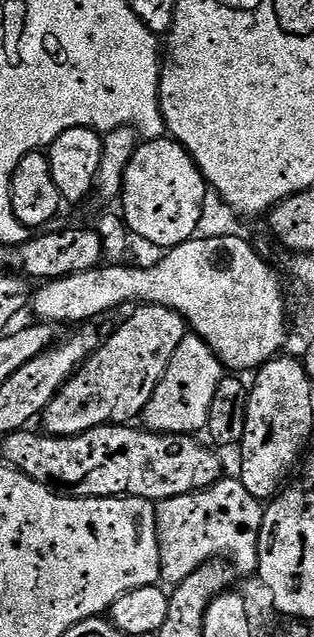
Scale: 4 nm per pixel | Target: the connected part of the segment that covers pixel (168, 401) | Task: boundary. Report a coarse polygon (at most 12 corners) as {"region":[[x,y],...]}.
{"region":[[197,336],[177,347],[141,421],[206,430],[225,366]]}

